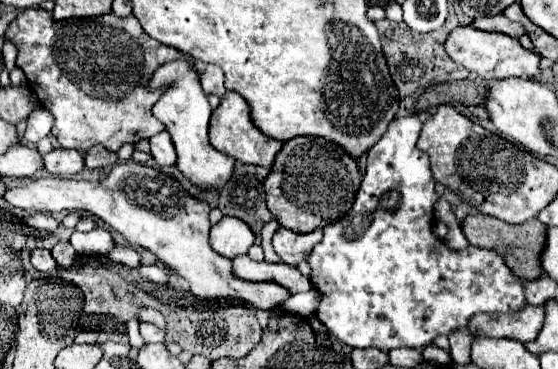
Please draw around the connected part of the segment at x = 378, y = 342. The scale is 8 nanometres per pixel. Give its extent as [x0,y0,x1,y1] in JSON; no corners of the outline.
[308,116,524,350]

